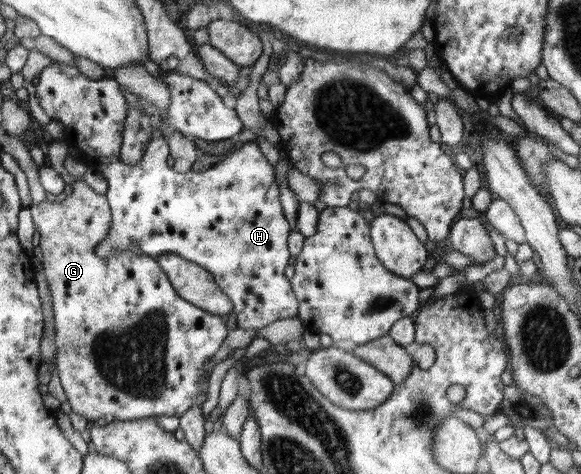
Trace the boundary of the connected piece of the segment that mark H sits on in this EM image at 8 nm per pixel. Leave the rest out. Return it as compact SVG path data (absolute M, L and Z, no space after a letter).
M56 61L38 76L36 98L51 120L65 126L64 136L70 147L79 150L83 162L92 166L108 181L105 194L113 218L110 230L94 248L100 258L116 251L128 251L136 243L142 253L157 258L164 253L175 254L205 268L213 274L220 290L230 298L236 314L237 328L260 330L279 318L294 318L299 302L295 297L284 268L290 262L288 237L290 224L280 205L280 190L274 166L280 161L280 150L262 135L244 143L222 162L204 171L176 171L166 163L169 144L160 130L153 130L146 152L136 164L124 164L119 159L123 139L123 122L128 116L128 104L117 80L105 76L100 80L86 78L75 66Z

